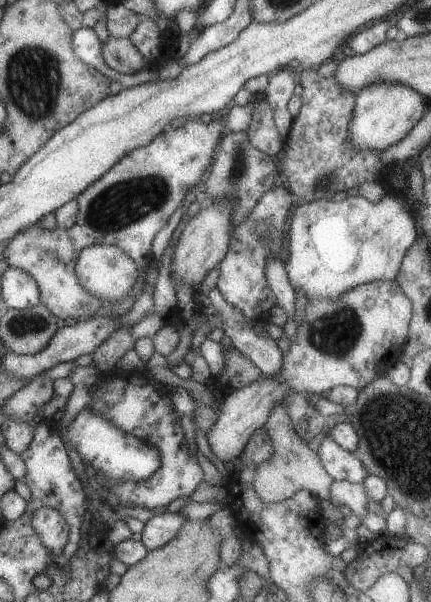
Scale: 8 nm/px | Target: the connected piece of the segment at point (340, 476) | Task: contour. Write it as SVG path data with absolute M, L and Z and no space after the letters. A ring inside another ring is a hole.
M327 431L316 453L321 459L323 468L335 481L361 483L369 474L358 456L342 449Z

